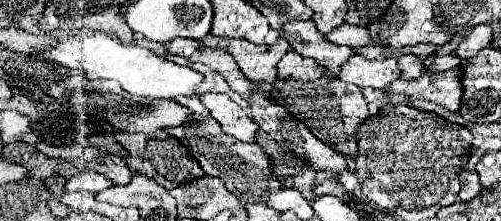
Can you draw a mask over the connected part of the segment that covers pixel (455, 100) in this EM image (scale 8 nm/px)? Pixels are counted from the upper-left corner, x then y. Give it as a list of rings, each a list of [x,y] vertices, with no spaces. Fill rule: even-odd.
[[[452,68],[446,72],[424,74],[416,80],[396,80],[386,86],[388,94],[404,94],[408,98],[426,98],[436,104],[442,104],[450,110],[462,106],[462,68]]]

